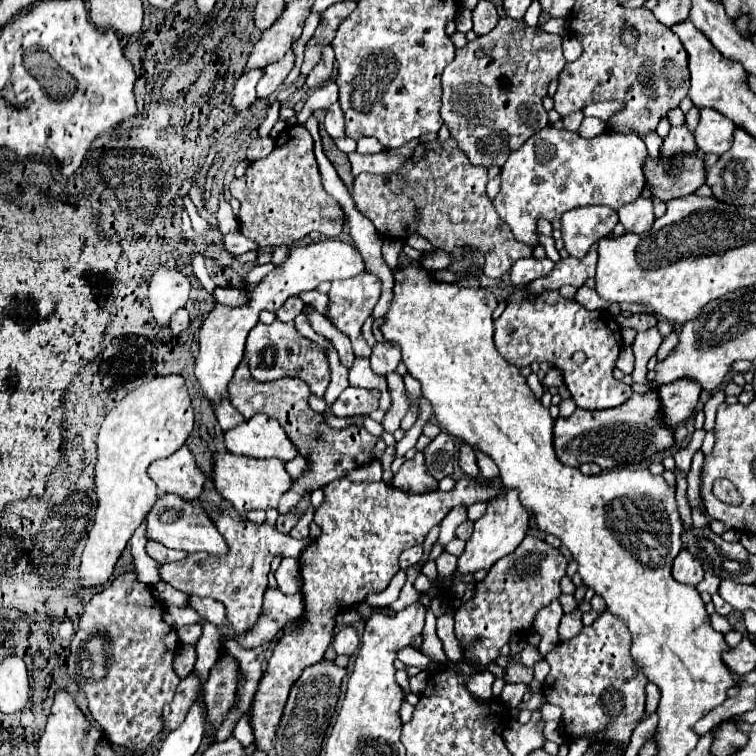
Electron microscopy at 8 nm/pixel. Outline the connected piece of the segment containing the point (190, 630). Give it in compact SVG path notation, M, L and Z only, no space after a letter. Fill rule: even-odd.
M194 623L194 625L184 625L184 627L178 627L176 629L180 633L180 641L182 643L196 643L202 635L202 625L200 623Z

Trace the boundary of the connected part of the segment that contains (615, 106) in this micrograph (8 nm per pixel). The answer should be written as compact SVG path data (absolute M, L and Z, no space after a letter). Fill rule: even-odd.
M592 103L582 111L582 115L584 117L596 117L596 119L604 121L604 117L608 117L616 111L620 111L620 103Z

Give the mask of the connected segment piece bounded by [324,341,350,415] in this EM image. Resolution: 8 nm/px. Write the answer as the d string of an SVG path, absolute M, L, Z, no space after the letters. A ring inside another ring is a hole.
M328 341L328 363L330 363L330 369L332 369L332 381L330 381L330 387L328 387L326 395L324 395L324 399L326 399L326 413L332 415L332 411L330 411L332 403L338 399L338 395L340 395L350 383L348 383L348 369L340 363L340 357L338 357L338 353L334 351L334 345L332 345L330 341Z

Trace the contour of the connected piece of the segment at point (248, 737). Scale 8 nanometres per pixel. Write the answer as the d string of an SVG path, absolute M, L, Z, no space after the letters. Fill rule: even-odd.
M246 713L246 715L236 723L234 737L236 737L242 745L248 745L248 743L254 741L254 729L252 729L252 723L250 723L250 713Z

